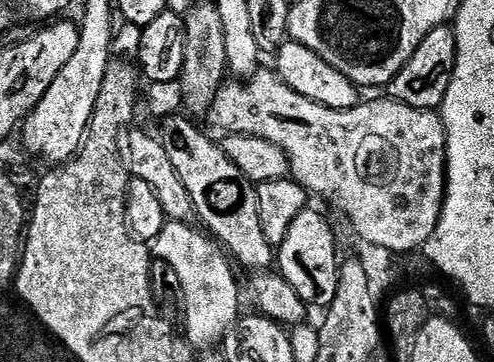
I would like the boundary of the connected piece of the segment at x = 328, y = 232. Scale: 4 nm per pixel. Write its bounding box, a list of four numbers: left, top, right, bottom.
[277,208,339,308]

